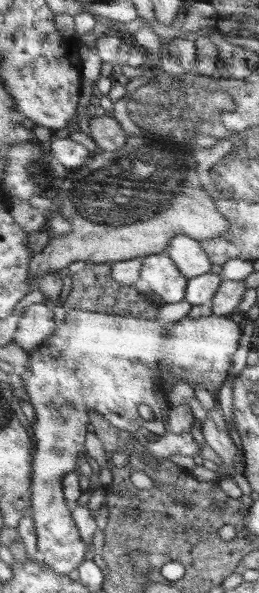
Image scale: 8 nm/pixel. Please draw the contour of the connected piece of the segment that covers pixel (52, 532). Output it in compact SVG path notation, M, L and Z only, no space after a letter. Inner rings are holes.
M73 310L68 312L62 325L56 332L48 336L42 345L30 352L26 367L18 369L29 402L35 410L35 422L31 431L36 437L36 452L33 452L33 471L31 480L31 507L34 509L34 526L38 532L38 559L44 561L60 576L72 576L81 562L88 560L89 546L83 541L76 524L73 505L68 504L64 493L64 479L71 472L77 472L80 464L88 460L88 428L92 428L91 412L100 413L114 428L122 432L137 434L140 424L138 406L147 404L164 410L156 414L156 419L166 416L171 405L165 399L170 390L170 383L176 378L186 380L190 384L208 390L217 399L218 390L228 377L233 367L233 358L239 346L238 340L242 334L242 326L234 323L229 316L212 313L208 317L198 319L186 316L173 326L163 326L156 320L143 320L143 317L108 316L108 313Z

